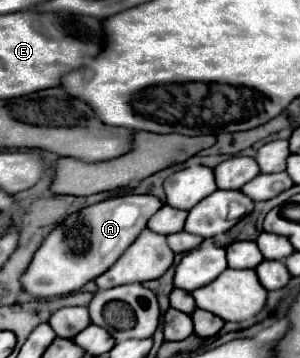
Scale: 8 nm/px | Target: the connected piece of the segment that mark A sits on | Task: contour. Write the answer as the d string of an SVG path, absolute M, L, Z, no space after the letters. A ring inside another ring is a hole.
M120 195L102 203L90 205L66 217L36 251L30 267L22 275L22 287L34 297L60 297L78 291L88 281L108 271L116 259L136 241L146 229L148 219L164 203L154 195ZM88 237L88 247L86 245Z

